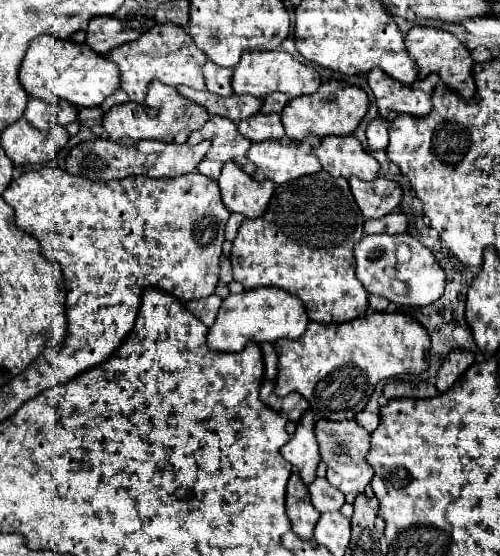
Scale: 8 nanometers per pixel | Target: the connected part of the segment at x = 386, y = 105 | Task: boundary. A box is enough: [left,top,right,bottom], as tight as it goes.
[367,68,439,118]

